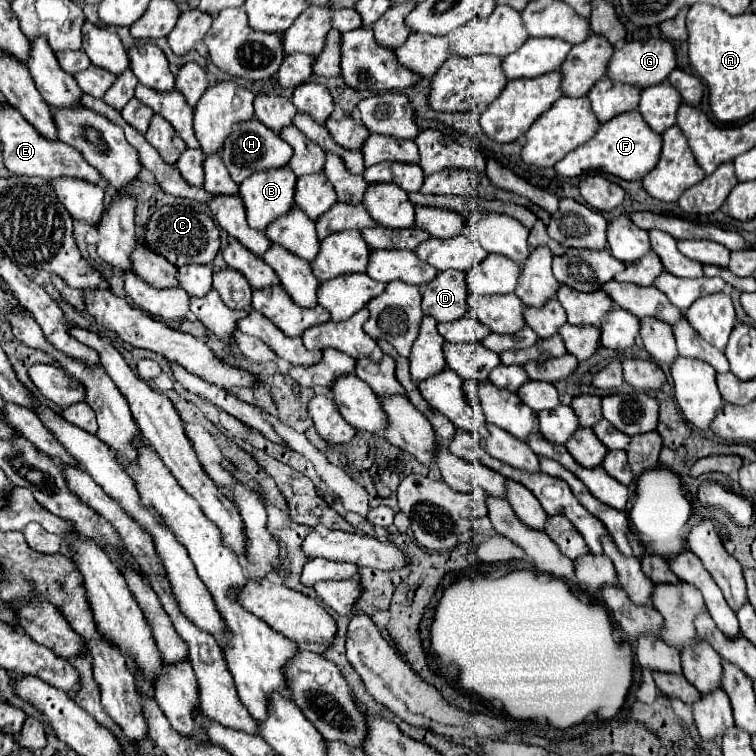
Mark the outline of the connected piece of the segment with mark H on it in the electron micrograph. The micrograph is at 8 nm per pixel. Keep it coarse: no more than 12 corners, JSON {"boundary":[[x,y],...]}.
{"boundary":[[258,119],[238,121],[220,157],[240,185],[288,165],[292,147]]}

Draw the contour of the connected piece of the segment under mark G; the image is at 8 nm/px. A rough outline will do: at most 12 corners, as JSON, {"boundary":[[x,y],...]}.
{"boundary":[[666,39],[618,47],[606,77],[642,89],[676,67]]}

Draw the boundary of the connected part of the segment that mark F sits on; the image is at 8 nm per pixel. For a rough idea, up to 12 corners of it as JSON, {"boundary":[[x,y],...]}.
{"boundary":[[638,111],[616,115],[560,159],[564,177],[638,181],[662,135]]}

